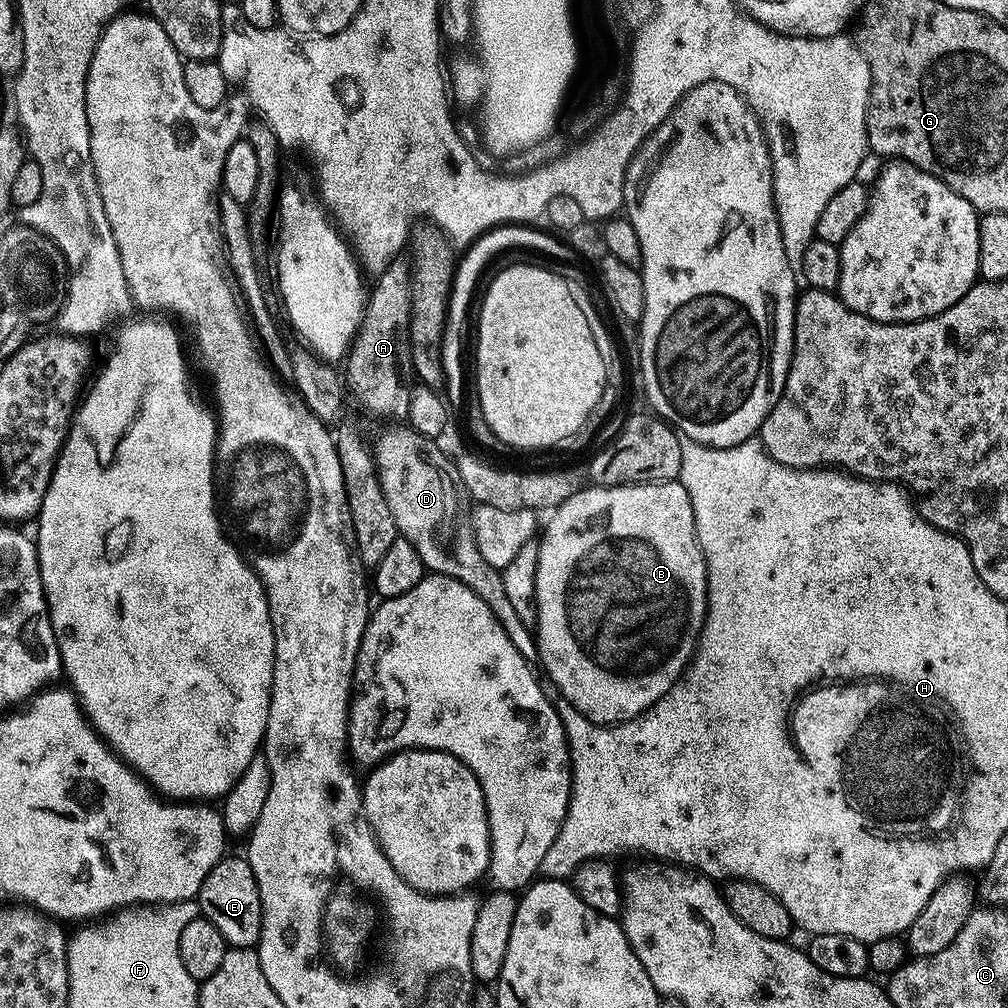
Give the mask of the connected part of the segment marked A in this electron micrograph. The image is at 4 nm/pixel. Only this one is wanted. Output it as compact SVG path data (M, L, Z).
M404 258L391 260L384 271L375 277L376 285L371 285L370 295L366 300L364 321L356 334L352 347L346 357L346 388L351 399L356 400L368 412L376 416L407 417L410 410L410 394L414 387L412 370L412 347L410 346L410 328L412 326L412 276L413 265Z

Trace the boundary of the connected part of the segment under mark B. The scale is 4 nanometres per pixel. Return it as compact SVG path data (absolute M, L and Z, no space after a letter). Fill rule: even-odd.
M676 480L663 484L623 484L613 488L599 486L581 487L572 497L566 498L549 515L548 525L543 525L539 537L538 578L536 579L536 609L538 622L534 629L536 645L540 651L539 663L548 671L547 679L556 685L559 695L569 700L584 717L595 724L624 724L641 716L658 698L662 698L684 674L697 644L700 631L708 617L708 564L696 537L694 510L686 490Z

